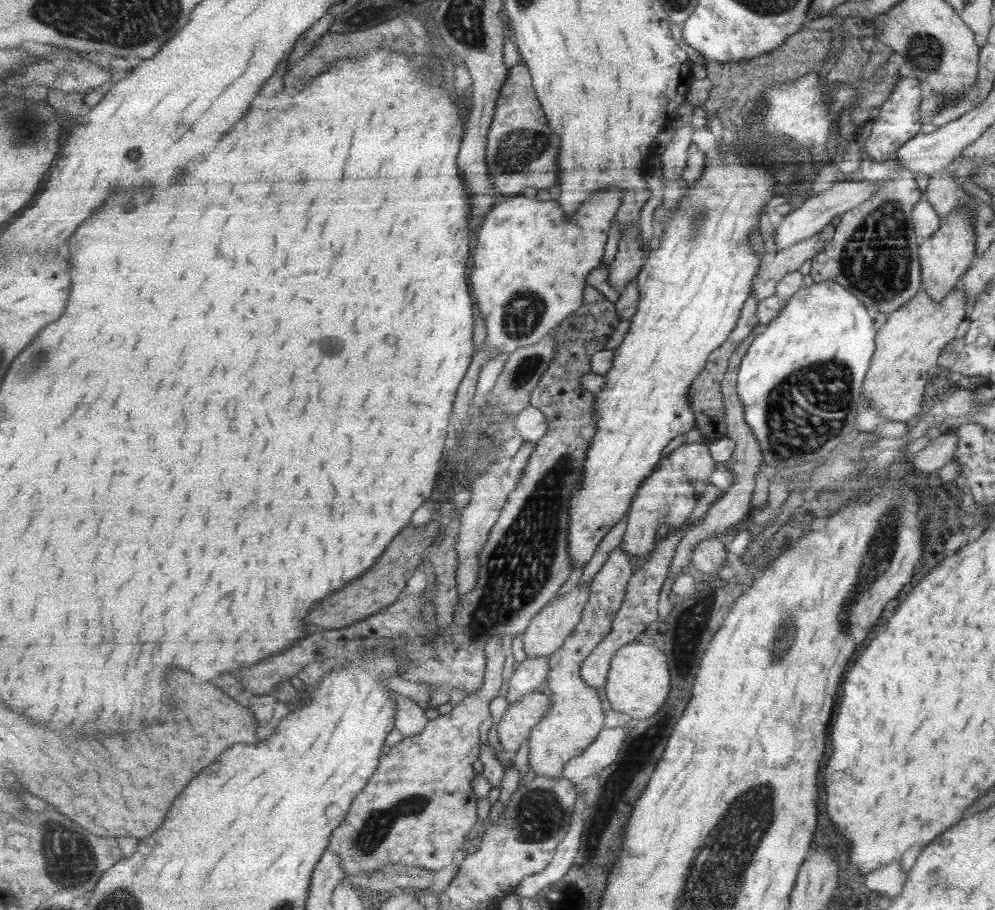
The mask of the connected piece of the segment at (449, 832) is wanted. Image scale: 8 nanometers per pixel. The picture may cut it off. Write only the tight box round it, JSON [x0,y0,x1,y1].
[328,637,507,876]

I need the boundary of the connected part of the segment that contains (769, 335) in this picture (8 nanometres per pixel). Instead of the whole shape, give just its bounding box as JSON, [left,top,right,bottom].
[737,280,876,468]

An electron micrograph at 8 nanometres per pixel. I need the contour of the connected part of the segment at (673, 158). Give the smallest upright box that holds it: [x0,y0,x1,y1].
[662,116,693,180]

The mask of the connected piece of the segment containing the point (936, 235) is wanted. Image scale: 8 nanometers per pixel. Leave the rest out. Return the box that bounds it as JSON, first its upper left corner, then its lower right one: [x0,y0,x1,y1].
[918,196,975,302]

